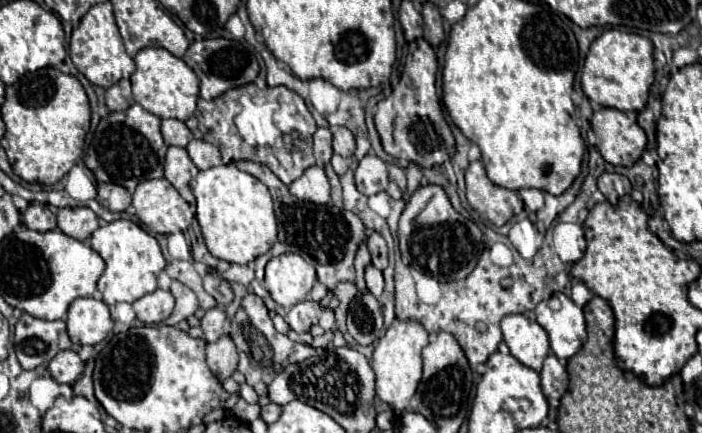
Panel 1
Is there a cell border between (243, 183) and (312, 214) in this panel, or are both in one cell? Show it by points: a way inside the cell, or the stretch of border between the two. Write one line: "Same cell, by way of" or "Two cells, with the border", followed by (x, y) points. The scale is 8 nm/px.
Two cells, with the border (235, 163), (238, 169), (253, 175), (270, 190), (277, 217), (277, 241), (286, 245), (287, 252)

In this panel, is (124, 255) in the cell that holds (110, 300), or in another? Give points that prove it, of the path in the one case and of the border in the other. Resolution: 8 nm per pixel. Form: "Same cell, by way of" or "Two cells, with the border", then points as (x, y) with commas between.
Same cell, by way of (119, 280)

